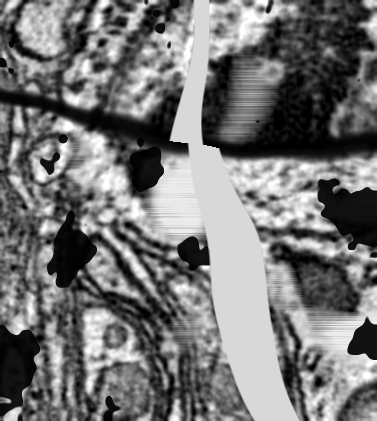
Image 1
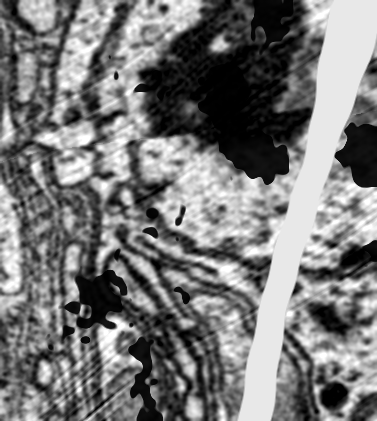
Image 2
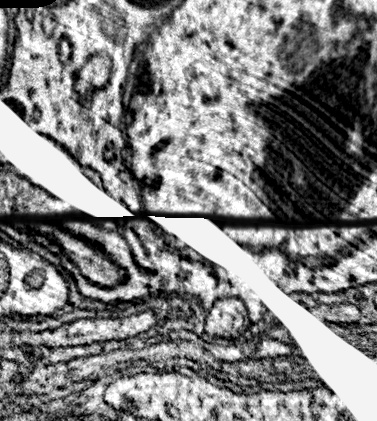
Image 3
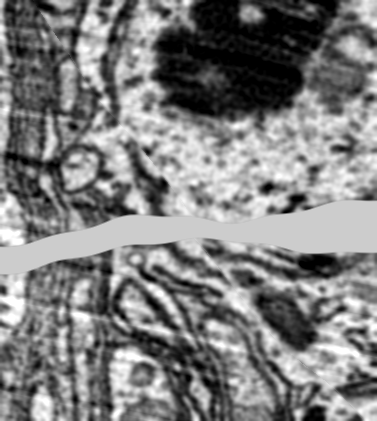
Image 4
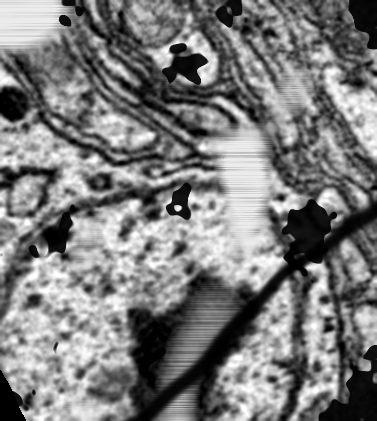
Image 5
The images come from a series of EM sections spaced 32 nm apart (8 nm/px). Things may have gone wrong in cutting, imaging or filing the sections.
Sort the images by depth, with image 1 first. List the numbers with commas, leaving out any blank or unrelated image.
1, 4, 2, 3, 5

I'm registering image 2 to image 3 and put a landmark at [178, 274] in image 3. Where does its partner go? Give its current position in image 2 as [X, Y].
[116, 212]

